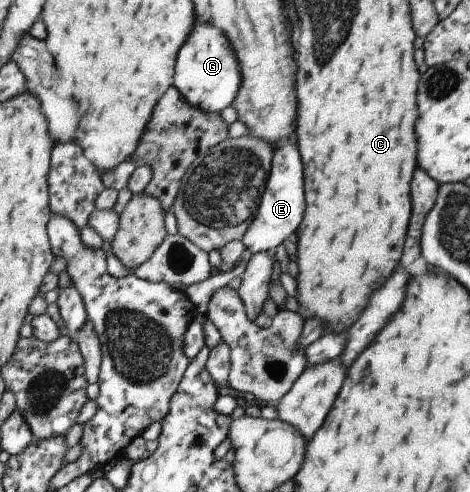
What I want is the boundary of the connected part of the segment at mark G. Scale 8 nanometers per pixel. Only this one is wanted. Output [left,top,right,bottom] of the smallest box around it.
[176,22,242,113]

